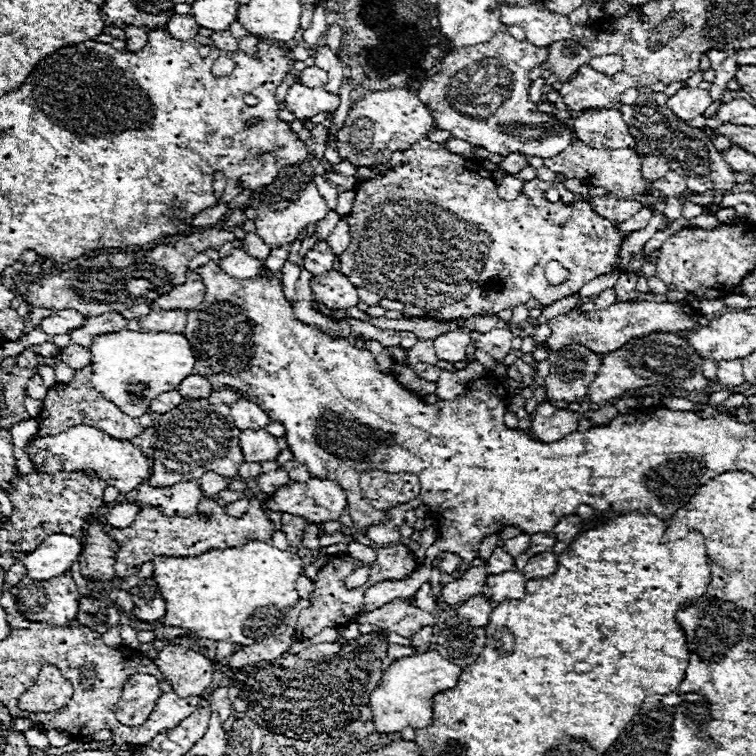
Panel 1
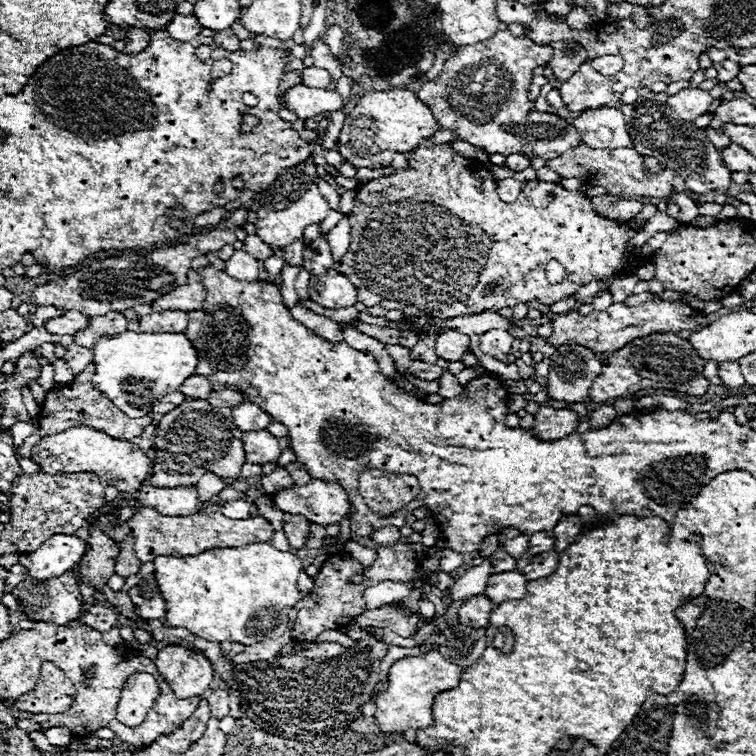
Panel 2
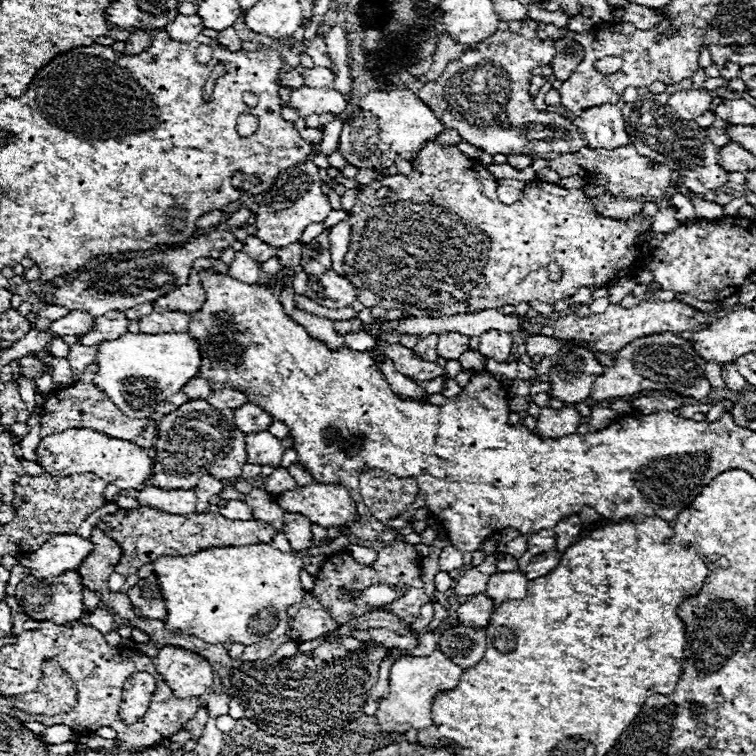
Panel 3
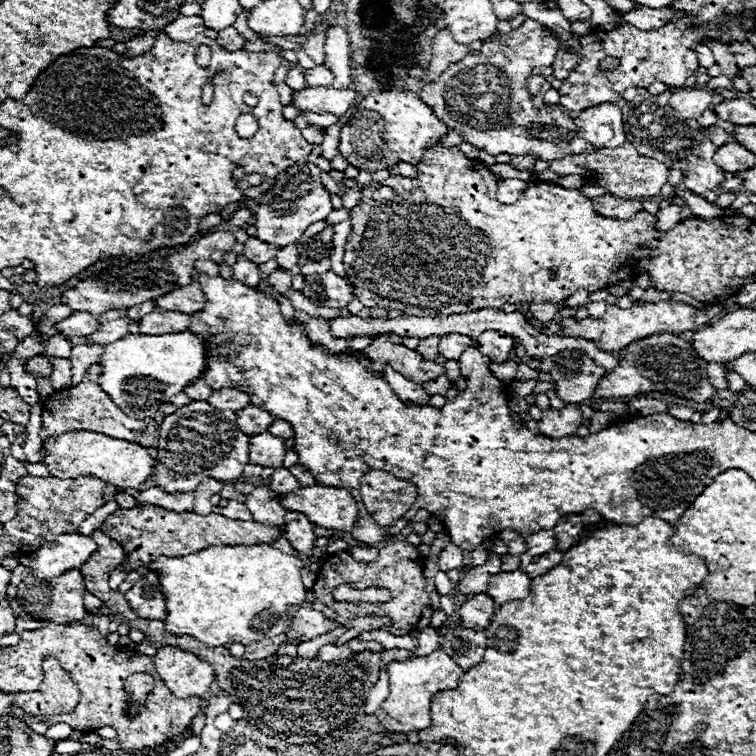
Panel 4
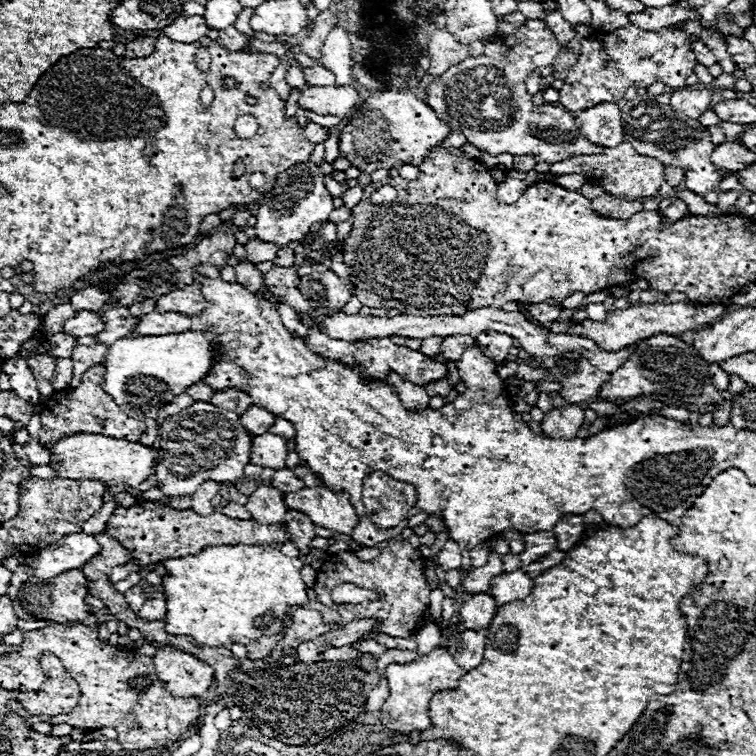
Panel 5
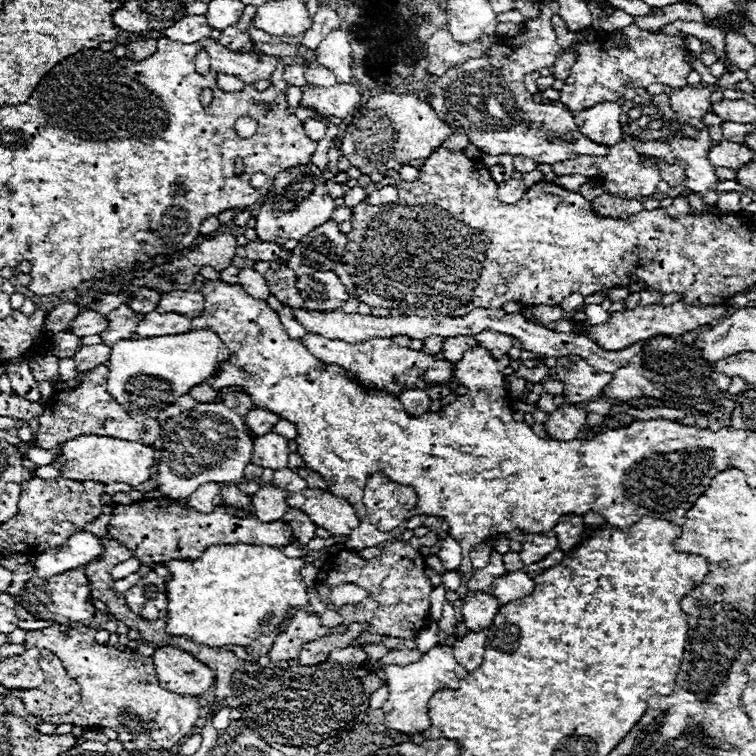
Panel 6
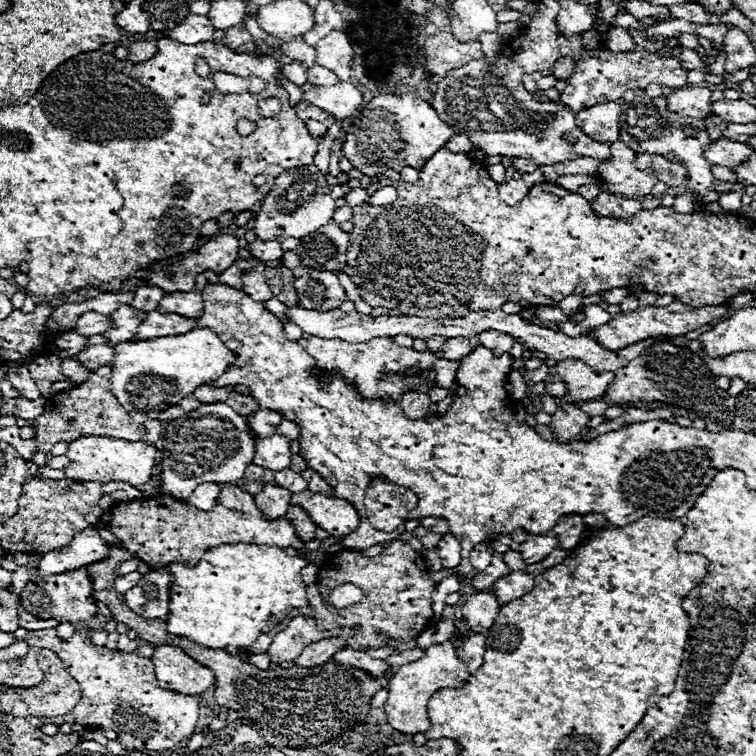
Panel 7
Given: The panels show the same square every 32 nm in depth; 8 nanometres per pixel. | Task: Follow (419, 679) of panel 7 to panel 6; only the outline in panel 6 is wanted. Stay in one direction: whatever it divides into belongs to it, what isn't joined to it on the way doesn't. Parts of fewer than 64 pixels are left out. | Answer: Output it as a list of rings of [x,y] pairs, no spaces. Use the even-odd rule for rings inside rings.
[[[444,644],[430,648],[418,662],[412,662],[406,666],[386,666],[386,682],[388,682],[390,696],[382,706],[384,718],[386,718],[384,724],[404,734],[428,730],[430,728],[428,700],[432,698],[432,694],[444,688],[458,688],[460,680],[466,676],[468,676],[468,670],[456,662],[452,648]]]

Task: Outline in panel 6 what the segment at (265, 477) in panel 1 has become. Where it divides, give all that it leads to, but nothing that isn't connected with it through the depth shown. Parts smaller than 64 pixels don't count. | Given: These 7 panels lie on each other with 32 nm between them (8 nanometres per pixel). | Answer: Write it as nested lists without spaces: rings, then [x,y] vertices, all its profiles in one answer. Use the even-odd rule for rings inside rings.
[[[284,468],[282,472],[274,472],[272,484],[278,486],[278,488],[282,488],[282,490],[288,490],[288,492],[300,492],[300,490],[308,488],[308,486],[306,486],[306,480],[300,478],[300,476],[298,476],[294,470],[290,470],[290,468]]]

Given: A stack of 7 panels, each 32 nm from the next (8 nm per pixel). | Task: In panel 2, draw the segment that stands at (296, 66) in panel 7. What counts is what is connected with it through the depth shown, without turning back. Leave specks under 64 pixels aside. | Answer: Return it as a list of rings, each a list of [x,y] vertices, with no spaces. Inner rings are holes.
[[[296,70],[286,72],[286,74],[282,76],[282,80],[280,80],[280,94],[282,94],[284,90],[292,88],[292,84],[300,84],[300,82],[302,82],[302,78],[300,78],[300,74],[298,74]]]

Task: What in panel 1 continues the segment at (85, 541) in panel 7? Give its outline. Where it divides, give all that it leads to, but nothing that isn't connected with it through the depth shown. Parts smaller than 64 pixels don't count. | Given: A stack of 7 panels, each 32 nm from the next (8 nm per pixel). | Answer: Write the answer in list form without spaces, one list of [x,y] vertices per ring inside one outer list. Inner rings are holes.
[[[54,534],[48,536],[38,550],[28,552],[20,562],[26,566],[28,576],[34,580],[50,580],[66,570],[74,562],[78,562],[82,554],[82,540],[68,536],[68,534]]]

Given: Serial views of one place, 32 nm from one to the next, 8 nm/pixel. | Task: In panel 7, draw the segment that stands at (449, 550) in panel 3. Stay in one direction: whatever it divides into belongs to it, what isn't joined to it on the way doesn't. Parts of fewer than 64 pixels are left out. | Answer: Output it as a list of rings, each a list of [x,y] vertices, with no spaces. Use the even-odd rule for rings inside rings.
[[[448,532],[438,542],[438,556],[444,564],[444,568],[456,568],[460,564],[460,544],[458,540]]]

